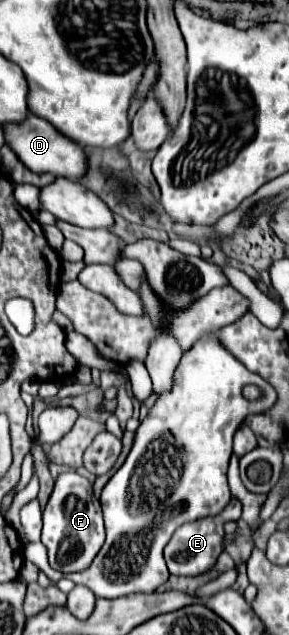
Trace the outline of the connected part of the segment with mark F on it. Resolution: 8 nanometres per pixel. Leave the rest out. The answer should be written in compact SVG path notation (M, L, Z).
M65 471L57 477L55 489L43 509L43 531L41 543L49 551L49 563L53 569L73 573L87 569L93 557L99 553L105 541L101 507L93 497L91 483L77 471Z

